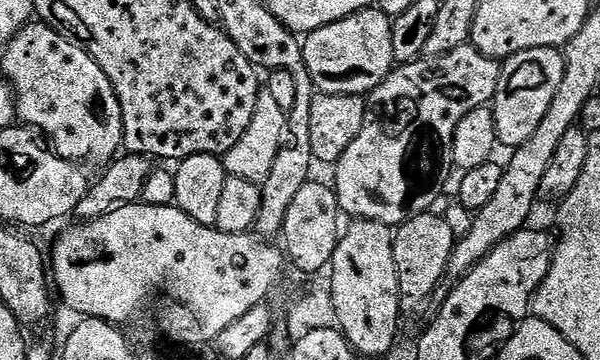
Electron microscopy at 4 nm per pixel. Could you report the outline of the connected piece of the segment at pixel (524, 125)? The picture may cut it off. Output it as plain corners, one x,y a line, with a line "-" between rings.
559,48
522,50
501,63
498,90
490,107
496,123
496,139
503,147
505,144
508,150
521,148
526,138
538,130
538,122
542,122
546,110
550,110
558,86
562,86
563,73
564,54

